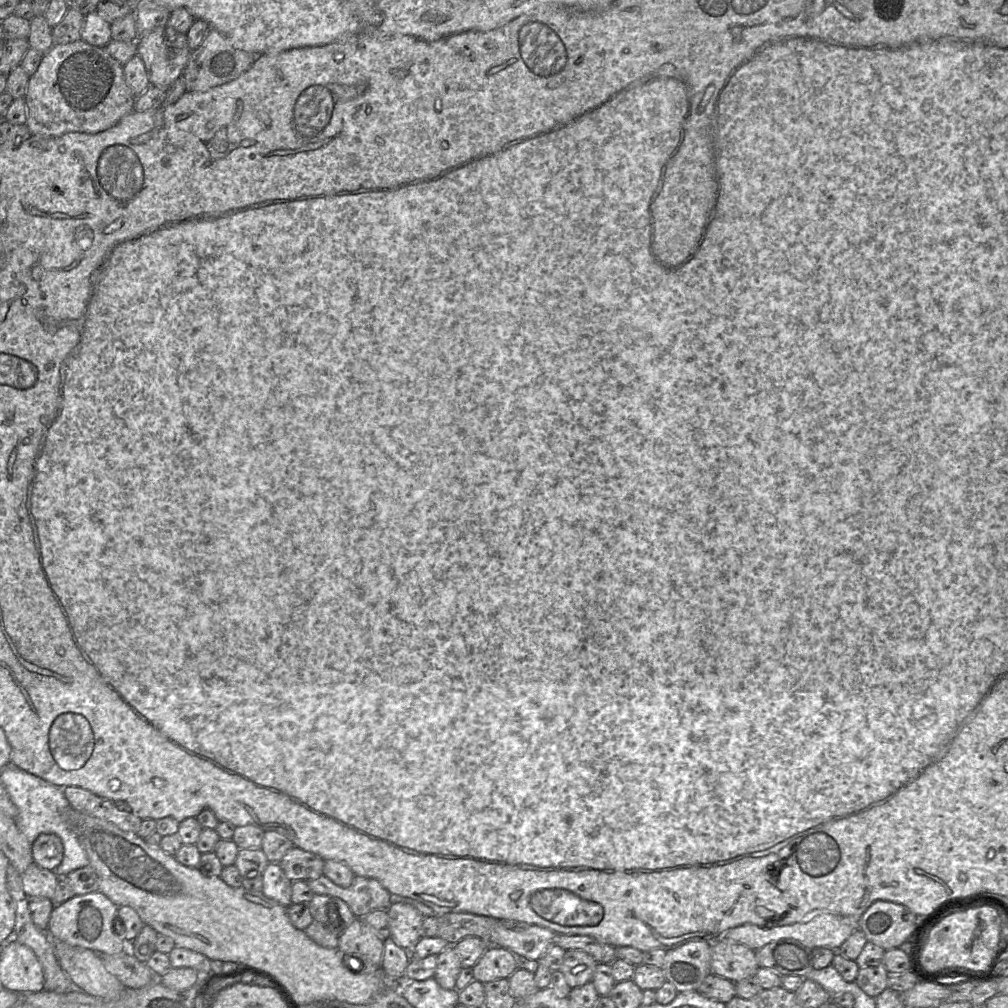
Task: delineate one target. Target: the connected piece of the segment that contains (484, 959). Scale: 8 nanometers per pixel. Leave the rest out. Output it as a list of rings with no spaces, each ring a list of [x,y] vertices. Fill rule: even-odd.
[[[490,946],[472,968],[474,980],[482,984],[508,979],[517,969],[515,954],[497,946]]]

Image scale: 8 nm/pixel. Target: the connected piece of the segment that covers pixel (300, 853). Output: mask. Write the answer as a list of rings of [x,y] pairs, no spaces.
[[[293,846],[279,862],[292,881],[313,880],[324,875],[325,860],[313,852]]]

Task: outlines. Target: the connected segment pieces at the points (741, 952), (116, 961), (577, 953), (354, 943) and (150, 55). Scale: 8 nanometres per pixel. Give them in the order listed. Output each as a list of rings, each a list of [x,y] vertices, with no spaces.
[[[706,940],[711,941],[711,971],[712,974],[724,977],[732,982],[736,983],[746,978],[755,976],[756,971],[759,968],[758,962],[756,960],[755,951],[749,947],[739,944],[737,942],[727,942],[719,940]]]
[[[120,953],[117,955],[99,954],[106,970],[114,975],[125,988],[140,989],[156,982],[157,977],[145,963],[134,955]]]
[[[568,950],[560,971],[570,988],[573,989],[592,980],[597,964],[591,955],[582,950]]]
[[[356,918],[339,936],[338,949],[360,960],[349,961],[351,970],[367,973],[381,968],[384,942],[362,918]]]
[[[168,25],[137,39],[137,55],[144,62],[150,85],[165,89],[182,75],[191,51],[186,34]]]

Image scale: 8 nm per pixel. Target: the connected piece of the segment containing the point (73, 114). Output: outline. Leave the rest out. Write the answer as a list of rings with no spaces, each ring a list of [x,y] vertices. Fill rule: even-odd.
[[[80,39],[67,44],[54,44],[30,76],[26,93],[26,125],[31,135],[61,136],[69,132],[98,133],[116,125],[134,111],[137,96],[127,84],[123,65],[114,59],[106,47],[91,45]]]

